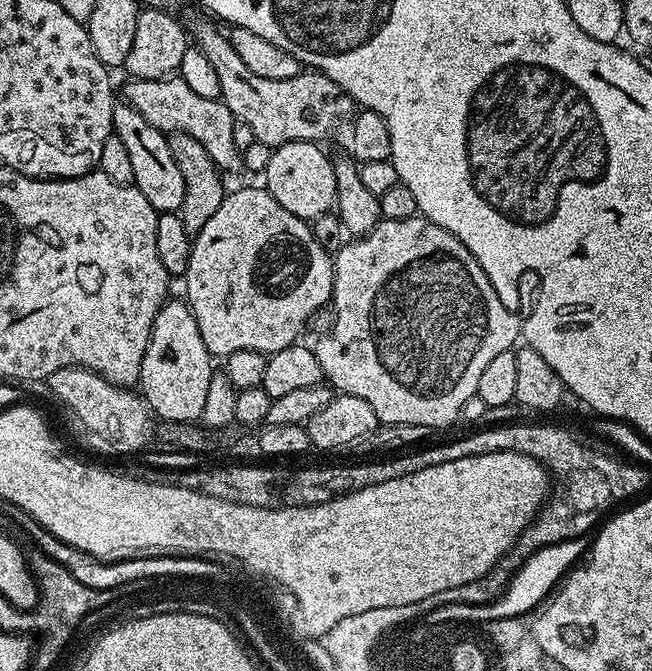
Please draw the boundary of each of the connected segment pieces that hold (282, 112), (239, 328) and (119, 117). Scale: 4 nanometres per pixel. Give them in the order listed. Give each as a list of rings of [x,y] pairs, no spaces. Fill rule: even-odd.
[[[211,19],[208,20],[196,20],[192,24],[192,28],[190,26],[191,43],[200,48],[202,54],[206,54],[210,66],[214,66],[214,71],[218,73],[218,83],[222,86],[220,99],[223,100],[224,105],[232,111],[237,120],[246,122],[246,126],[250,126],[250,130],[254,130],[254,138],[258,142],[265,143],[271,149],[282,146],[286,142],[302,142],[303,140],[324,142],[324,139],[339,126],[340,120],[346,119],[345,121],[347,121],[353,115],[354,101],[349,98],[347,92],[343,92],[334,81],[323,76],[321,72],[301,70],[294,78],[285,80],[261,78],[260,75],[254,74],[254,70],[250,70],[250,66],[246,66],[246,62],[242,62],[242,58],[238,58],[231,39],[225,33],[223,36],[215,28],[217,25]]]
[[[267,187],[260,188],[240,188],[237,192],[229,191],[225,195],[222,206],[218,206],[217,212],[210,217],[210,222],[202,226],[202,230],[192,240],[192,253],[188,259],[188,268],[182,277],[184,288],[188,291],[186,303],[192,309],[194,318],[198,322],[198,334],[202,334],[202,342],[206,342],[206,350],[214,358],[227,358],[235,351],[250,350],[263,354],[271,354],[282,350],[286,346],[297,343],[301,339],[300,331],[308,324],[308,319],[319,310],[320,307],[327,305],[332,299],[332,287],[334,286],[334,267],[333,257],[314,238],[309,221],[300,220],[290,210],[286,210],[280,203],[268,193]]]
[[[127,102],[113,103],[112,130],[122,142],[122,146],[126,146],[130,166],[134,169],[132,184],[146,198],[146,202],[150,202],[150,206],[154,206],[158,214],[179,213],[186,184],[182,182],[182,173],[178,171],[178,162],[174,162],[174,154],[170,154],[167,135],[150,126],[150,122],[142,118],[139,110]]]

